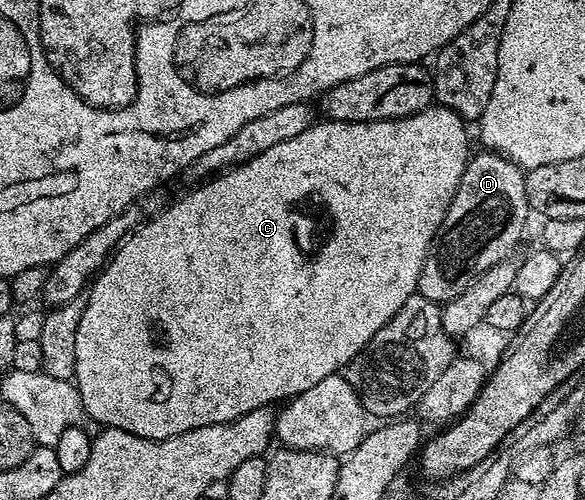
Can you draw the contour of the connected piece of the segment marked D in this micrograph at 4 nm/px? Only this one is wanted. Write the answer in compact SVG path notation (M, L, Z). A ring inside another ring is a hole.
M497 151L480 152L468 158L457 193L423 262L418 294L440 305L465 293L485 269L493 269L503 259L511 259L511 250L518 245L529 216L524 168Z

